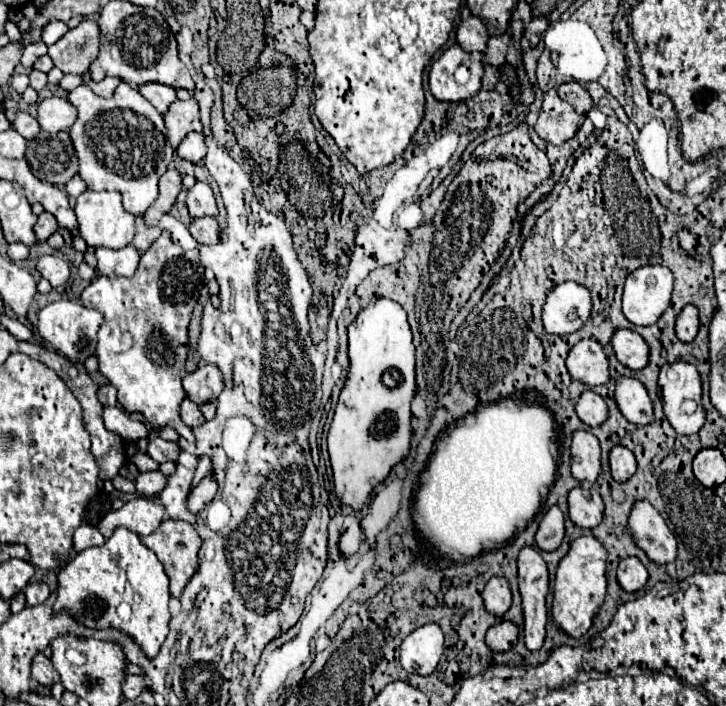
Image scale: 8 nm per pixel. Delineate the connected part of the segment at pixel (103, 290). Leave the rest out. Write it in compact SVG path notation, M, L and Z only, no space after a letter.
M162 231L160 239L154 241L154 245L146 253L142 253L140 265L130 279L102 275L82 291L82 305L92 305L104 317L104 323L98 331L96 357L100 361L100 371L118 389L118 401L122 403L122 407L130 413L142 413L146 417L146 423L150 423L154 431L172 427L186 441L194 441L196 437L192 435L192 429L180 419L180 403L182 399L186 399L182 379L186 375L184 363L188 357L188 323L198 301L202 277L204 267L200 263L198 249L184 251L182 247L172 243L168 231Z

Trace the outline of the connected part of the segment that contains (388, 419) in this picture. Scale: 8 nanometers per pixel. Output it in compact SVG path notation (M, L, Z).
M376 299L366 309L358 313L354 323L348 327L350 345L350 373L346 385L340 393L332 425L328 429L328 453L334 471L334 491L342 505L350 505L354 511L362 511L372 489L380 485L392 471L394 465L404 461L410 453L412 437L412 411L410 403L416 395L414 379L414 345L410 325L406 321L404 309L390 299Z

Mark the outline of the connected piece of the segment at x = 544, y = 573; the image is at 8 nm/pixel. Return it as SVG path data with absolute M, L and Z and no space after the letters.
M524 547L518 555L518 585L524 607L524 641L534 651L544 643L548 567L532 547Z

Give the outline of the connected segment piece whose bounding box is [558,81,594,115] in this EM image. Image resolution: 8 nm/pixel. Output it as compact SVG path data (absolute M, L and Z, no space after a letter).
M564 83L558 87L560 99L568 101L578 115L586 115L592 109L592 97L586 93L586 89L580 83Z

